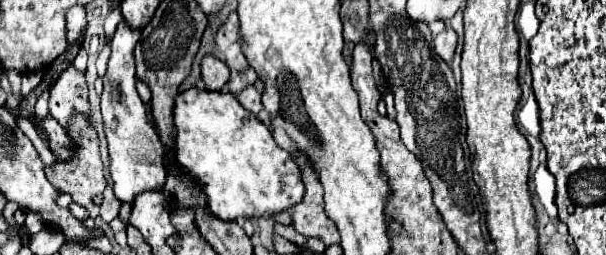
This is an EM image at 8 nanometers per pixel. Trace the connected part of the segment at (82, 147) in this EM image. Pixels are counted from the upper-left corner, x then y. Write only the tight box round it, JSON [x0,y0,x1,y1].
[46,117,106,217]

